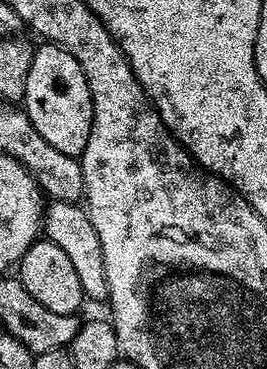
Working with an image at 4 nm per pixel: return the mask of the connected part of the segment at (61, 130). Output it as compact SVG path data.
M41 42L41 45L36 45L31 58L31 70L27 70L23 111L29 115L35 130L39 130L39 134L43 134L43 138L47 138L55 150L80 157L81 151L87 146L87 138L91 138L91 90L87 86L83 66L79 66L79 62L75 62L75 58L58 44Z

